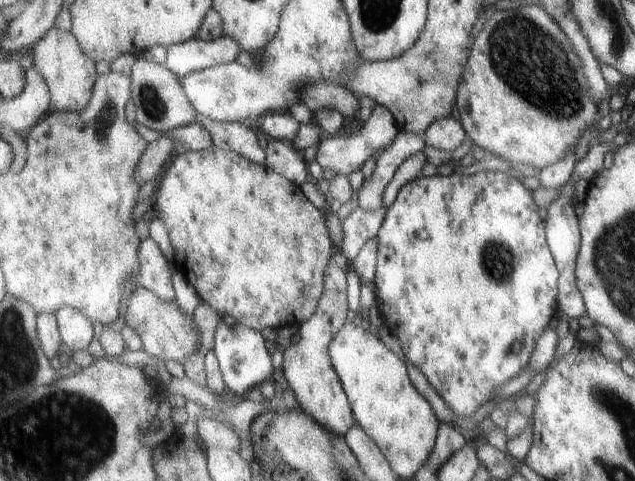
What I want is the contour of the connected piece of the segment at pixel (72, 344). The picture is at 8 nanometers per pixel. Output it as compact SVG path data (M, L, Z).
M75 307L58 311L58 325L64 345L73 351L88 350L94 341L92 322Z

